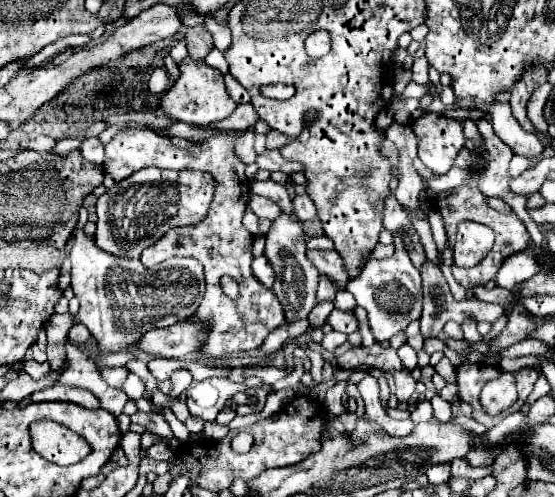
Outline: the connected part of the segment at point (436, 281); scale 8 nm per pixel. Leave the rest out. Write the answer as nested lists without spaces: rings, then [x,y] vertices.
[[[425,260],[425,262],[421,264],[419,272],[421,272],[421,278],[423,278],[423,314],[421,314],[421,320],[419,320],[419,322],[421,322],[421,334],[423,334],[425,338],[437,336],[437,334],[443,330],[445,322],[449,322],[449,320],[465,322],[467,318],[477,318],[477,320],[483,320],[483,322],[491,322],[491,324],[493,324],[493,322],[495,322],[497,318],[501,318],[503,312],[505,312],[499,304],[489,304],[489,302],[477,300],[477,298],[463,300],[463,302],[455,302],[455,300],[453,300],[453,294],[451,294],[451,290],[449,290],[449,286],[447,286],[445,276],[441,274],[439,266],[433,264],[431,260]]]

